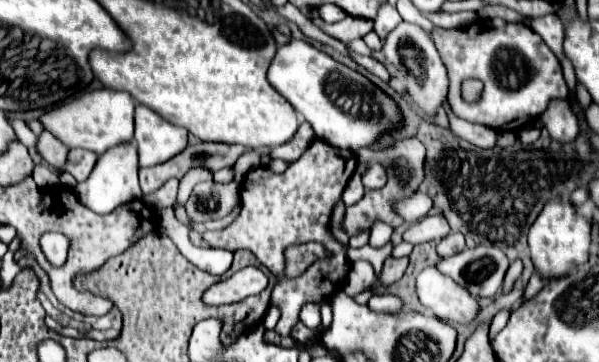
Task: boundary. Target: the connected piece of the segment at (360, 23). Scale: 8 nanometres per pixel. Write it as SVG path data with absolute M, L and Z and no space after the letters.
M345 17L343 21L335 23L335 25L327 25L325 21L321 19L315 19L313 21L317 27L321 27L325 33L341 39L341 41L351 41L351 39L357 39L357 37L363 37L368 32L373 30L373 20L363 19L359 17Z

